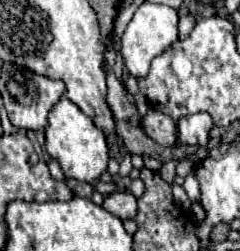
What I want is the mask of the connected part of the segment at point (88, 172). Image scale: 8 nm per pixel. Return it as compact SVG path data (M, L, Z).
M65 96L51 108L49 114L49 126L45 128L47 136L47 152L51 158L55 158L61 164L61 170L65 178L77 178L87 184L95 184L99 176L107 170L107 162L111 158L109 144L105 134L93 124L93 120L83 114L71 100Z

